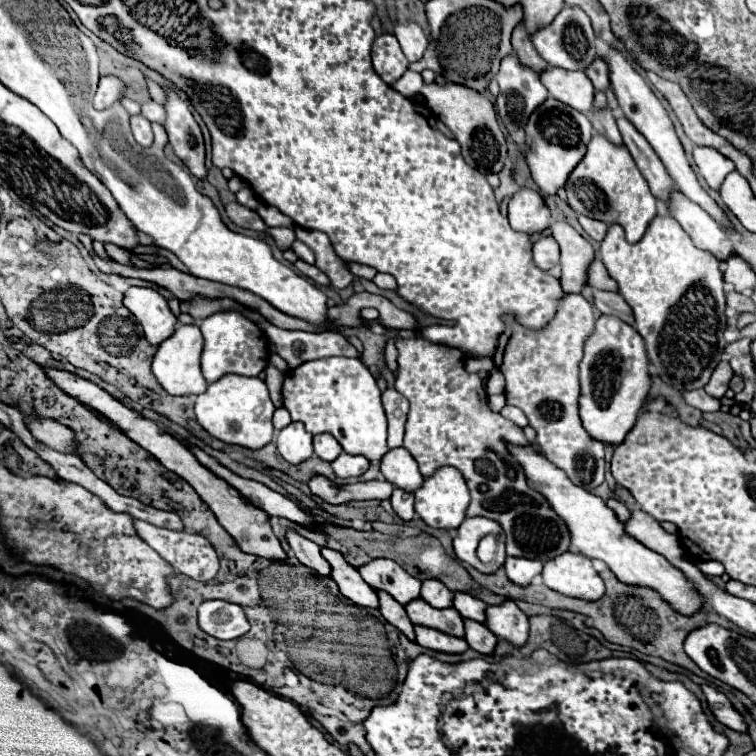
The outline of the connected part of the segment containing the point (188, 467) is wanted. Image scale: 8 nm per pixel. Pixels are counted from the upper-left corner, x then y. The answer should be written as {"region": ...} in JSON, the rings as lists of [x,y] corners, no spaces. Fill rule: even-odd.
{"region":[[[45,369],[47,375],[59,383],[59,387],[73,395],[75,399],[79,399],[83,405],[99,411],[103,417],[107,417],[113,425],[117,425],[129,439],[133,439],[135,443],[139,443],[145,451],[149,451],[153,457],[157,457],[169,471],[181,475],[185,481],[189,481],[195,491],[201,495],[201,499],[205,499],[205,503],[211,507],[211,511],[217,515],[219,523],[237,539],[237,545],[251,555],[257,557],[265,557],[265,559],[285,559],[285,551],[281,549],[281,543],[277,539],[277,535],[271,529],[271,521],[269,515],[265,515],[265,511],[261,511],[259,507],[253,507],[237,489],[233,489],[225,479],[219,479],[217,475],[213,475],[209,469],[205,469],[195,457],[193,453],[187,449],[185,443],[181,443],[179,439],[175,439],[173,435],[165,433],[163,429],[159,429],[153,421],[137,417],[135,411],[127,409],[123,403],[119,403],[115,397],[111,397],[105,389],[101,389],[99,385],[85,381],[81,377],[75,377],[67,371],[59,371],[59,369]]]}

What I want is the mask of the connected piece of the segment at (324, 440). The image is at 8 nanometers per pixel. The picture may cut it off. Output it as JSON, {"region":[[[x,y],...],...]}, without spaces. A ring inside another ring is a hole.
{"region":[[[329,433],[315,435],[313,449],[315,449],[315,455],[325,461],[333,461],[343,451],[343,447],[337,443],[337,439],[333,439],[333,435],[329,435]]]}

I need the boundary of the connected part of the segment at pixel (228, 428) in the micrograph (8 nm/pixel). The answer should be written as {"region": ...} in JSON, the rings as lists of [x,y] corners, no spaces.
{"region":[[[227,373],[221,379],[209,383],[207,391],[201,393],[195,403],[197,421],[209,435],[247,449],[259,449],[271,441],[273,411],[275,405],[269,397],[265,381],[261,381],[259,377],[245,377],[237,373]]]}

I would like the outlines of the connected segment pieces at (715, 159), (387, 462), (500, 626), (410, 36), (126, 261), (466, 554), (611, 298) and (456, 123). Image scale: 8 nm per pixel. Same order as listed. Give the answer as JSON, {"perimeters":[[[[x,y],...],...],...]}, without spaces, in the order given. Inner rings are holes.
{"perimeters":[[[[695,147],[693,159],[695,159],[701,175],[707,179],[709,187],[713,187],[713,189],[719,189],[723,179],[735,169],[733,161],[729,161],[725,155],[721,155],[713,147]]],[[[405,447],[389,449],[381,459],[381,473],[387,481],[391,481],[395,487],[415,491],[421,485],[423,475],[417,469],[417,461]]],[[[511,599],[499,605],[489,605],[485,615],[487,615],[485,625],[497,637],[503,637],[517,647],[525,645],[527,633],[529,633],[529,621],[527,621],[527,615]]],[[[409,23],[409,25],[397,25],[395,27],[395,37],[401,43],[401,49],[405,53],[405,57],[409,61],[419,61],[423,57],[423,53],[427,51],[427,37],[421,31],[421,27],[417,27],[417,23]]],[[[107,243],[105,245],[105,249],[107,249],[107,253],[117,261],[117,263],[121,263],[121,265],[131,265],[131,267],[135,267],[133,265],[133,261],[131,261],[131,253],[127,251],[127,249],[121,249],[121,247],[117,247],[117,245],[111,245],[111,243]]],[[[467,517],[457,529],[455,529],[455,537],[453,537],[453,547],[455,547],[455,555],[473,565],[475,569],[479,569],[481,573],[493,573],[497,571],[501,565],[503,565],[503,559],[505,559],[505,535],[501,531],[501,525],[493,519],[487,519],[487,517]],[[483,535],[497,535],[497,543],[499,543],[499,549],[497,549],[497,559],[493,563],[481,563],[479,557],[475,555],[475,549],[477,549],[477,543]]],[[[593,291],[593,297],[595,297],[595,305],[597,305],[597,309],[601,313],[617,315],[625,323],[633,325],[633,311],[631,311],[629,303],[621,295],[617,295],[617,293],[605,293],[605,291]]],[[[405,71],[403,77],[397,81],[395,89],[405,97],[413,97],[415,93],[421,93],[427,99],[429,109],[441,119],[441,123],[461,143],[463,159],[471,167],[485,171],[485,173],[501,171],[501,167],[507,161],[507,139],[499,127],[493,103],[483,93],[479,93],[471,87],[459,85],[459,83],[445,83],[445,85],[425,83],[421,73],[413,73],[413,71]]]]}

